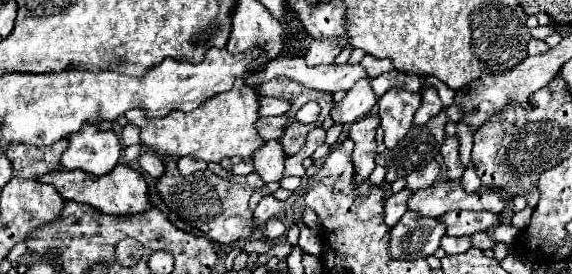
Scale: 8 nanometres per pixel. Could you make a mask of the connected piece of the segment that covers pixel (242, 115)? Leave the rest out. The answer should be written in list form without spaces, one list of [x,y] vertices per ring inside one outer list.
[[[239,78],[233,88],[225,94],[217,94],[211,100],[203,102],[199,108],[191,112],[169,112],[165,118],[145,118],[141,110],[129,110],[125,114],[127,122],[137,126],[141,130],[141,142],[159,156],[193,156],[203,162],[215,162],[221,164],[225,158],[241,156],[249,158],[259,146],[265,142],[255,132],[255,122],[259,118],[257,110],[257,94],[255,90],[249,90],[243,86],[243,78]]]

